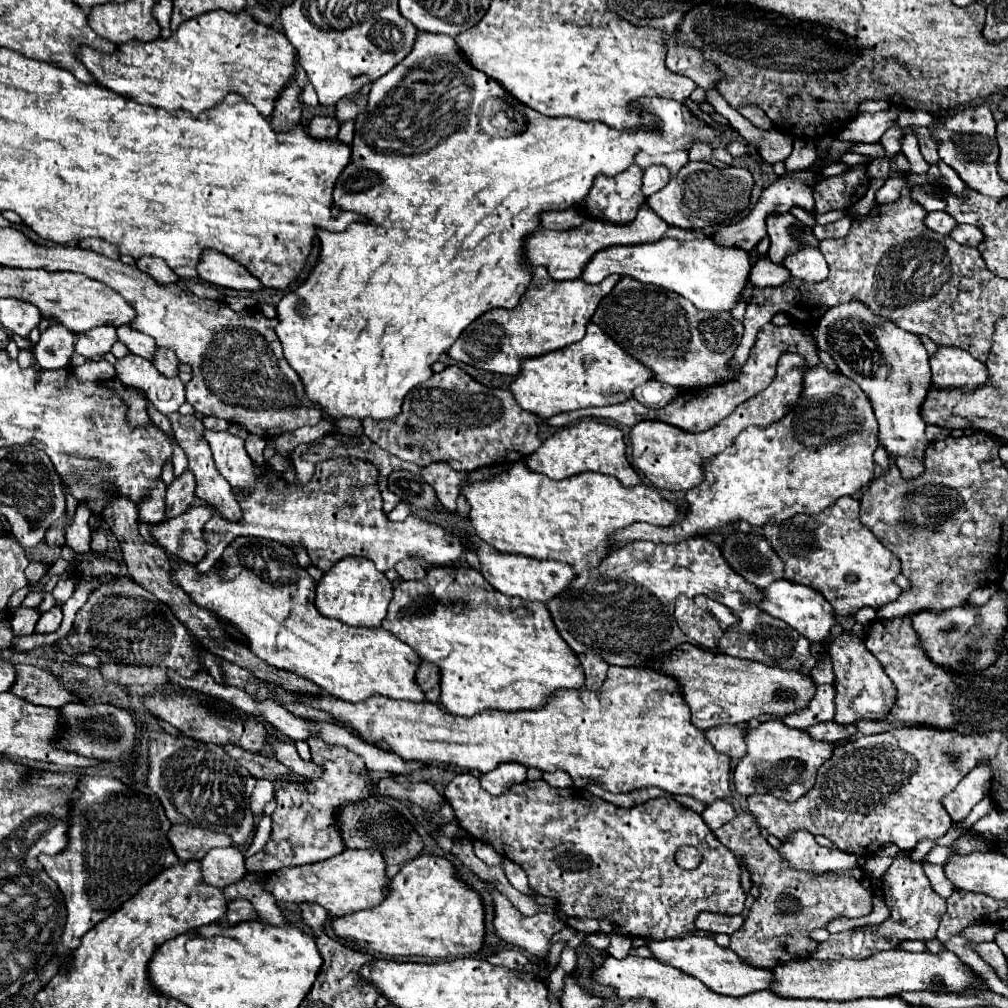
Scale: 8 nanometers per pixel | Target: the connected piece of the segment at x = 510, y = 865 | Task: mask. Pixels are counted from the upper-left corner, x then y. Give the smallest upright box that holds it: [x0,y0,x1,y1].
[503,860,535,896]

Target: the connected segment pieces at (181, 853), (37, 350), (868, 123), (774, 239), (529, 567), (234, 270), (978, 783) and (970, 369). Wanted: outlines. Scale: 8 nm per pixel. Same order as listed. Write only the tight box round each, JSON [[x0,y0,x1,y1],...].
[[169,824,233,862],[33,324,75,370],[839,106,901,142],[767,212,819,264],[477,542,575,604],[197,250,261,290],[943,762,991,820],[929,346,987,386]]

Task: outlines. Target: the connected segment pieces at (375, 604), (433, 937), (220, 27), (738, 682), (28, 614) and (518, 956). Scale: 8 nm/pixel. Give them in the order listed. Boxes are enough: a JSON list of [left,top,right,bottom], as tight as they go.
[[317,558,393,628],[331,856,483,960],[79,10,297,118],[653,644,817,730],[11,608,41,636],[485,950,529,970]]

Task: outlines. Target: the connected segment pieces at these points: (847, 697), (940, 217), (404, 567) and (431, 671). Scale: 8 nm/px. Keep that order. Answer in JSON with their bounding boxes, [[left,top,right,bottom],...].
[[829,632,897,724],[925,212,957,234],[395,560,427,580],[417,662,441,702]]

